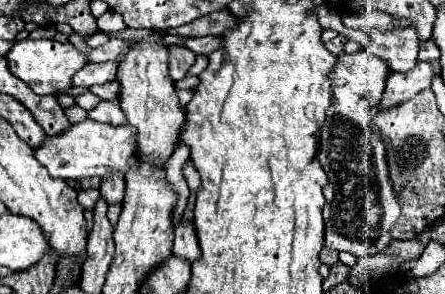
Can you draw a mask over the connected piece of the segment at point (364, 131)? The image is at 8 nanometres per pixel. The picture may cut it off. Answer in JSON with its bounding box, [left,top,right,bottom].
[319,50,401,258]

